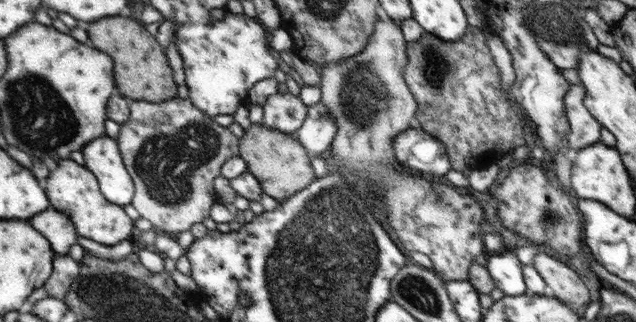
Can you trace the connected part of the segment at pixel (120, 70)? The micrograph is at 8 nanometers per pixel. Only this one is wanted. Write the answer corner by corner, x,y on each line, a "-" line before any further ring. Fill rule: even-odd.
105,17
89,25
87,37
93,47
105,51
107,55
113,55
113,71
117,71
119,95
149,103
161,103
175,96
175,83
171,79
171,69
165,61
165,55
139,23
125,17
-
133,79
139,79
141,87
139,81

